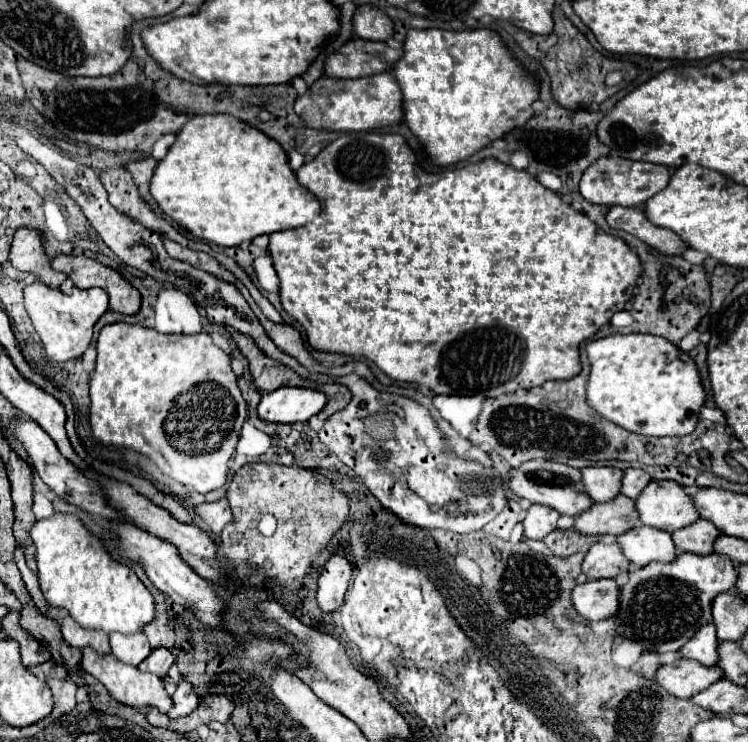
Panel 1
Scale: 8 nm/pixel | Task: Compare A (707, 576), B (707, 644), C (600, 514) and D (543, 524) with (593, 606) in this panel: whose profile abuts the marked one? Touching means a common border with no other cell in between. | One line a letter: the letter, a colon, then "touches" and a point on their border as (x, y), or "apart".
A: touches (618, 602)
B: apart
C: apart
D: apart

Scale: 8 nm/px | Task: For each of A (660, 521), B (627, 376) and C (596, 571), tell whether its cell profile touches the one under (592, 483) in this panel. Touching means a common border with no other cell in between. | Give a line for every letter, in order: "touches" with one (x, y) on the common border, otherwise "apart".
A: apart
B: apart
C: apart

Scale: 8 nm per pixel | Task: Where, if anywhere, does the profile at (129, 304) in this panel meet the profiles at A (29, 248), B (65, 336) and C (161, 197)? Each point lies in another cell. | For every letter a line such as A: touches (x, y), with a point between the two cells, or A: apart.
A: touches (57, 270)
B: touches (99, 288)
C: apart

